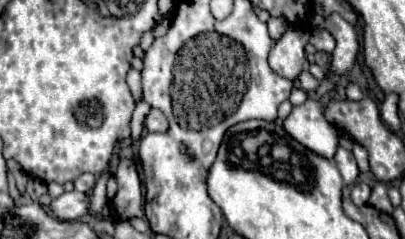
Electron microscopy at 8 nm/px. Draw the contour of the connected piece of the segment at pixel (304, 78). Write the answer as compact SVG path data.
M306 70L298 76L298 84L300 84L300 88L304 88L306 92L312 92L312 90L318 88L318 80L316 80L310 72L306 72Z

